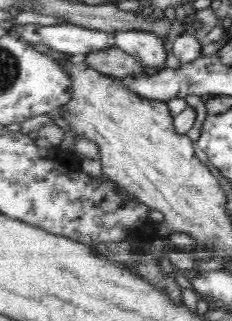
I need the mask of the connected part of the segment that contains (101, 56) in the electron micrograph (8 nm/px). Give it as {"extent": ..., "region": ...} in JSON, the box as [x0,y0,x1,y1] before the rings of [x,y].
{"extent":[82,47,145,79],"region":[[[110,47],[106,51],[90,52],[82,57],[86,66],[112,78],[122,79],[124,76],[145,74],[144,68],[132,55],[122,49]]]}

